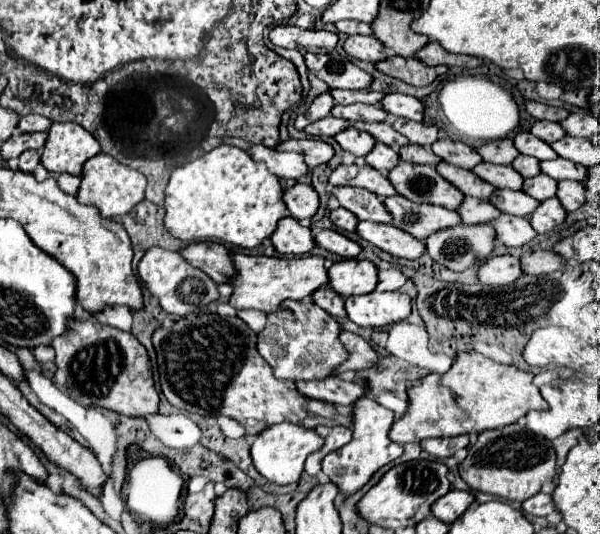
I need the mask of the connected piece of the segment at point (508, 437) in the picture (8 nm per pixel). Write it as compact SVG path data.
M501 427L493 431L483 431L475 445L469 445L467 459L459 465L461 479L473 489L497 495L507 501L525 501L541 491L543 483L555 479L557 459L549 439L531 433L529 429L513 431L511 427Z

